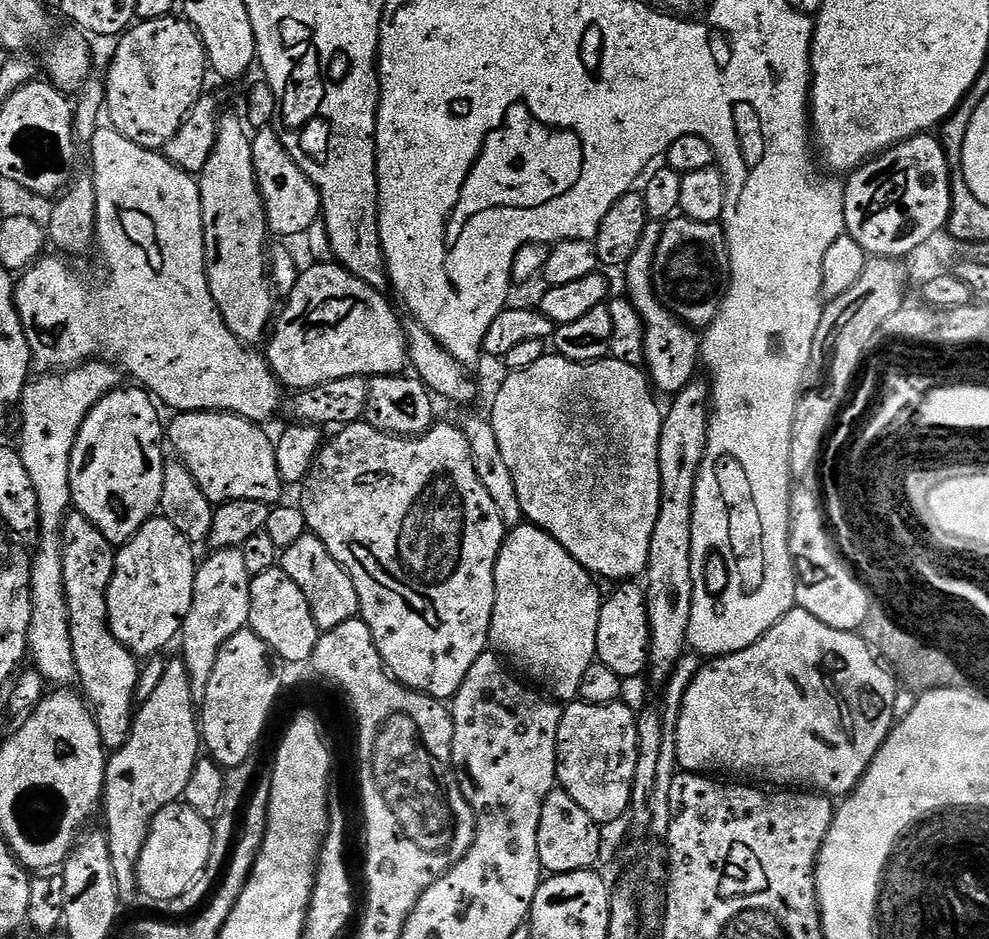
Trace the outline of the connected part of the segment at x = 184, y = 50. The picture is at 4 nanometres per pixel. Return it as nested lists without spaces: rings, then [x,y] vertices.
[[[173,14],[166,18],[133,23],[115,44],[112,61],[108,64],[108,76],[103,77],[106,86],[107,123],[138,146],[163,150],[166,142],[170,142],[170,138],[178,134],[192,107],[205,95],[204,79],[210,76],[210,69],[204,43],[200,41],[200,35],[187,20]]]

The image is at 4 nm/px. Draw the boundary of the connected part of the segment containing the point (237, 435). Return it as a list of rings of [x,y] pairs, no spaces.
[[[181,412],[171,417],[172,425],[166,428],[166,440],[175,455],[194,474],[194,482],[206,494],[213,505],[219,506],[228,500],[253,500],[272,506],[286,491],[284,479],[280,477],[276,461],[276,445],[273,437],[268,437],[261,425],[251,420],[235,416],[233,412]]]

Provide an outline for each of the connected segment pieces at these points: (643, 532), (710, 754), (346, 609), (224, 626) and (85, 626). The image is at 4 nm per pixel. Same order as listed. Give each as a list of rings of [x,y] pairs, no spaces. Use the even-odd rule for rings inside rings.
[[[546,354],[534,362],[534,366],[517,368],[507,373],[509,376],[500,384],[496,392],[496,401],[492,404],[490,423],[494,438],[498,438],[498,447],[502,450],[502,459],[514,478],[514,490],[518,490],[518,502],[521,513],[527,523],[536,525],[548,532],[578,561],[593,577],[605,576],[612,582],[628,582],[648,567],[650,538],[654,538],[654,522],[658,522],[658,506],[662,494],[660,481],[660,439],[665,413],[656,405],[653,385],[645,369],[635,364],[618,362],[611,358],[595,360],[593,364],[579,364],[559,354]]]
[[[799,606],[794,607],[761,640],[754,642],[754,646],[746,646],[746,650],[738,650],[729,656],[709,659],[700,667],[696,677],[690,682],[689,689],[686,690],[678,718],[677,762],[679,767],[683,771],[697,774],[741,772],[744,776],[757,776],[760,780],[769,780],[772,783],[769,785],[772,786],[783,786],[788,790],[815,790],[829,798],[843,798],[856,789],[858,782],[866,774],[870,762],[878,754],[878,750],[884,745],[888,735],[892,733],[896,716],[894,702],[898,685],[892,681],[891,675],[893,676],[893,673],[877,659],[873,649],[869,648],[864,641],[863,635],[834,630],[826,626],[826,622],[818,622],[814,614],[802,610]]]
[[[305,534],[298,538],[294,546],[279,553],[278,564],[286,574],[290,574],[290,578],[294,578],[298,590],[306,594],[306,602],[310,602],[314,622],[324,632],[334,630],[334,626],[342,626],[342,622],[359,617],[360,603],[358,590],[354,590],[354,582],[317,536]]]
[[[217,548],[199,561],[194,578],[194,598],[190,614],[186,614],[184,627],[178,637],[179,655],[190,674],[193,701],[203,701],[210,674],[214,674],[214,662],[224,643],[243,628],[250,618],[250,586],[253,576],[246,570],[239,548]]]
[[[75,510],[64,517],[64,527],[60,529],[60,549],[78,688],[92,709],[92,717],[96,720],[105,749],[115,750],[121,748],[132,733],[142,667],[136,655],[114,638],[108,625],[108,587],[114,574],[117,549],[102,534],[102,530],[90,522],[90,518]]]

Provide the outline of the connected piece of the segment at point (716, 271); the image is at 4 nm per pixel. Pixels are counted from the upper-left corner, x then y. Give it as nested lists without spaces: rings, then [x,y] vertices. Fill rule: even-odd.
[[[673,218],[664,224],[664,233],[658,242],[658,250],[654,258],[652,280],[656,283],[656,292],[661,300],[679,320],[683,320],[685,324],[696,330],[707,328],[712,319],[720,313],[724,295],[728,292],[729,270],[728,243],[720,224],[694,222],[683,218]]]

